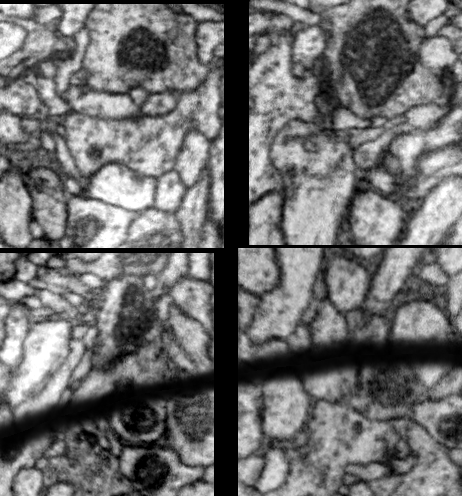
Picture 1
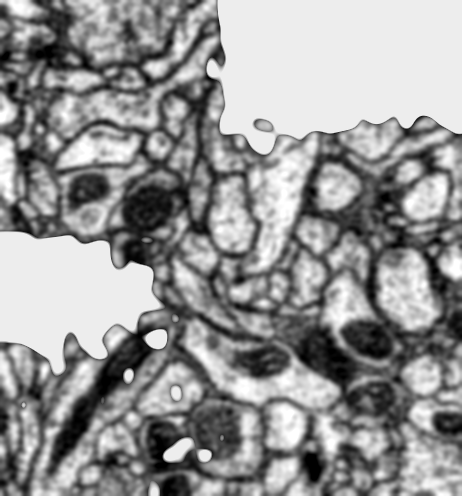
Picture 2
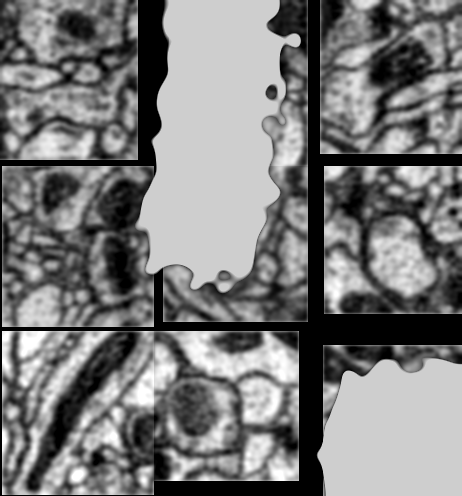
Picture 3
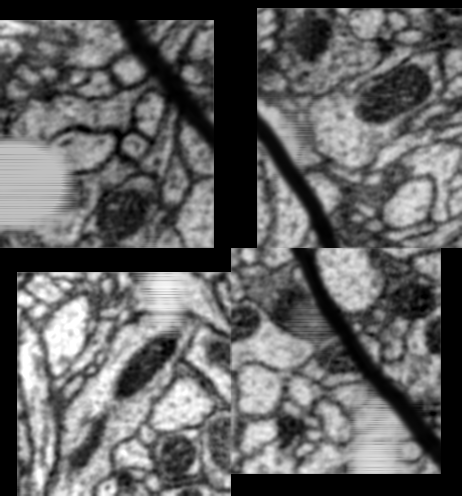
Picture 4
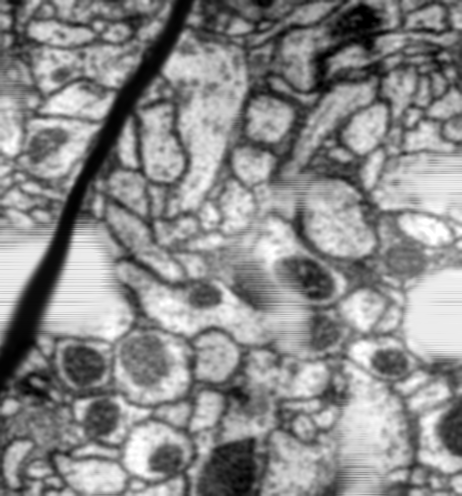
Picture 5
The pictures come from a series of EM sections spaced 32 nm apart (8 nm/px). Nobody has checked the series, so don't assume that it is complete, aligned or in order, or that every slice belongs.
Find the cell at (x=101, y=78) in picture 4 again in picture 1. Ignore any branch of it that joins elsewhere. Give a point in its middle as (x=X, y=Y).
(x=155, y=105)

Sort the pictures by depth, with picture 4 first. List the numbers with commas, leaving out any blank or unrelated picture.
4, 2, 3, 5, 1

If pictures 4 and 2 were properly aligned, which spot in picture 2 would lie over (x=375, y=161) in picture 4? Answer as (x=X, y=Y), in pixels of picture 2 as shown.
(x=392, y=156)

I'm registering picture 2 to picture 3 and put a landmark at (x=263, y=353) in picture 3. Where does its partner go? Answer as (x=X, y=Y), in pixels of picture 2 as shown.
(x=290, y=378)

